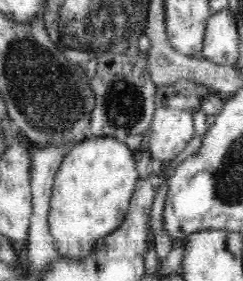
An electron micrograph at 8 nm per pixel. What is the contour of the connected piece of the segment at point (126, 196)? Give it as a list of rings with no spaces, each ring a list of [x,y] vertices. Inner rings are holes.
[[[94,135],[94,137],[87,137],[70,148],[70,151],[64,156],[64,159],[58,168],[58,174],[56,175],[54,181],[54,187],[52,187],[52,199],[50,199],[50,211],[48,211],[48,227],[50,228],[50,233],[54,237],[56,242],[56,249],[59,251],[59,255],[64,257],[71,257],[71,259],[84,259],[86,255],[94,253],[94,249],[97,246],[100,239],[104,239],[106,235],[110,235],[113,231],[116,231],[120,227],[120,223],[124,221],[126,213],[128,213],[129,205],[133,196],[133,191],[136,189],[137,182],[139,181],[139,174],[136,170],[136,161],[138,159],[137,155],[131,152],[131,149],[125,144],[124,141],[118,141],[113,137],[108,137],[107,135]]]

